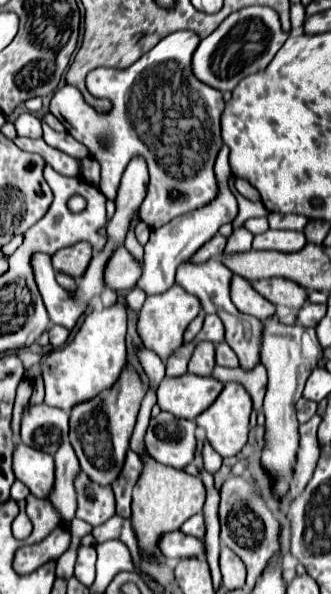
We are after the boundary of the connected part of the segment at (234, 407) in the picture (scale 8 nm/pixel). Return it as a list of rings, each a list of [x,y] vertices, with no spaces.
[[[226,383],[222,393],[218,395],[218,399],[196,421],[200,427],[206,429],[206,437],[210,441],[210,445],[222,457],[232,457],[246,445],[250,413],[252,413],[252,401],[248,397],[248,391],[240,383]]]

